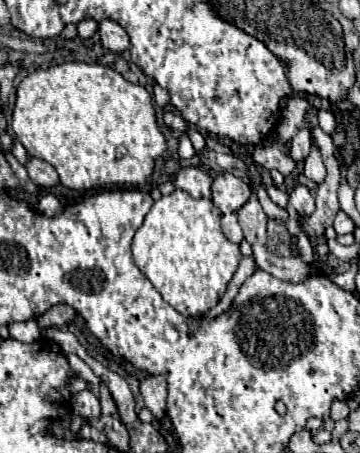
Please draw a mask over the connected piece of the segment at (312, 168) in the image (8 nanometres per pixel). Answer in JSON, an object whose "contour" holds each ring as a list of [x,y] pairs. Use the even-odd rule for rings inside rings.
{"contour":[[[315,143],[311,145],[311,155],[305,159],[305,177],[315,181],[317,185],[323,183],[323,177],[325,177],[325,165],[321,161],[321,155],[319,155],[319,149],[315,147]]]}

